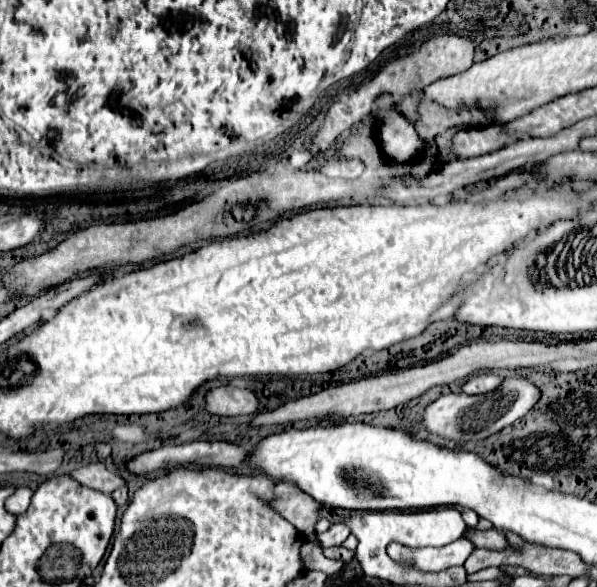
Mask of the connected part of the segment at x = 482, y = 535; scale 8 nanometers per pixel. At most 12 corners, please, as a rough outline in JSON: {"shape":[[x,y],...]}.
{"shape":[[496,529],[464,533],[476,547],[502,551],[508,541]]}

